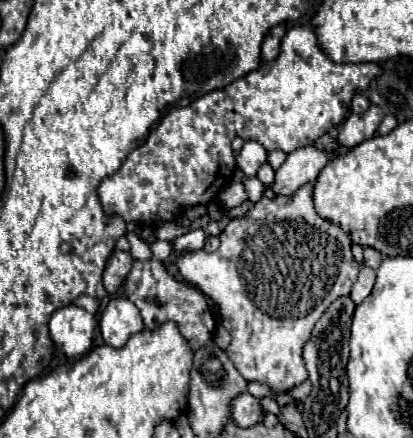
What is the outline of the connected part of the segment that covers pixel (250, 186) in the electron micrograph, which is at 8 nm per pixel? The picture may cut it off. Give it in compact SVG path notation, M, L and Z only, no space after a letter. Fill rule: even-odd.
M236 170L236 172L234 172L234 180L242 182L242 184L246 186L248 200L250 200L252 204L256 204L256 202L262 198L262 194L264 194L264 186L262 186L262 182L260 182L258 178L244 178L244 174L240 174L240 170Z

